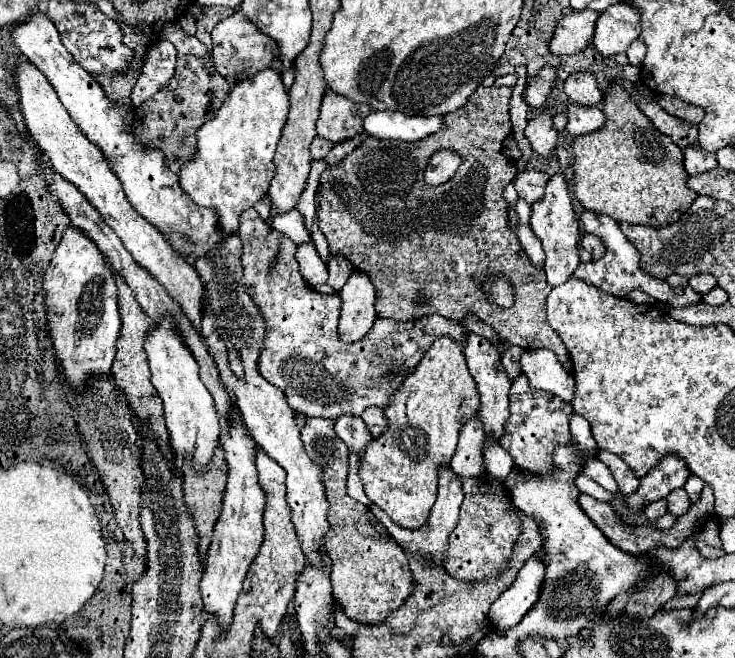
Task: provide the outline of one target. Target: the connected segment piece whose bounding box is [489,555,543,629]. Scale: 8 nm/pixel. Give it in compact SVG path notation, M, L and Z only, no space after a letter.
M533 555L517 573L513 585L507 591L503 591L491 605L489 619L493 621L493 625L497 625L499 629L509 629L523 619L523 615L529 611L529 607L533 607L537 599L541 575L541 559Z

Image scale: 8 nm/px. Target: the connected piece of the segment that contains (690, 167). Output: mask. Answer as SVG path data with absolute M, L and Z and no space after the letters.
M687 147L687 149L683 149L683 165L685 165L685 171L689 173L689 177L693 177L693 175L705 173L709 169L715 169L717 157L715 157L715 153Z

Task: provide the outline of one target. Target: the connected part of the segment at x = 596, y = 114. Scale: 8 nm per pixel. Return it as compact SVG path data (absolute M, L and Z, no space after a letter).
M569 103L567 115L569 115L567 131L575 137L595 133L605 125L605 113L599 107L577 107L575 103Z

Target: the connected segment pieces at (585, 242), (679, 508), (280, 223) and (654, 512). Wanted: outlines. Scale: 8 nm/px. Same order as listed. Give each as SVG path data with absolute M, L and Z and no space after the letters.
M583 233L583 239L581 239L581 247L585 251L589 251L593 255L593 259L601 259L605 255L605 247L601 243L601 239L597 239L595 235L589 235L589 233Z
M675 489L673 493L669 493L667 503L669 503L669 513L673 513L677 517L685 515L689 511L689 507L691 507L691 501L689 501L685 489Z
M297 209L281 213L281 215L275 215L273 221L271 221L271 227L281 231L283 235L287 235L295 245L311 241L309 231L305 227L305 217Z
M661 499L661 501L653 501L653 503L649 505L649 509L645 511L645 517L647 517L649 523L655 523L655 521L661 519L665 513L667 513L667 503L665 503L665 499Z

